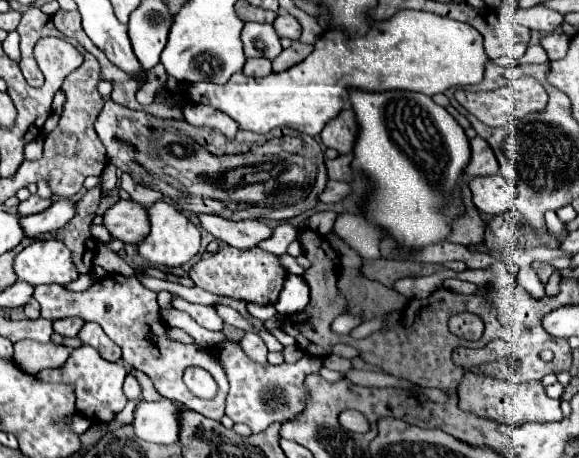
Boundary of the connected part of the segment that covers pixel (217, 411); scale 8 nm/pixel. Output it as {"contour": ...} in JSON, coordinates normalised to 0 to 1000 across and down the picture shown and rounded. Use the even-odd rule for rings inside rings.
{"contour":[[[185,600],[181,609],[168,609],[150,635],[140,635],[140,640],[119,635],[116,627],[98,622],[98,618],[64,622],[57,648],[67,657],[71,692],[78,692],[78,697],[92,701],[92,697],[109,697],[109,692],[136,692],[143,701],[171,705],[174,718],[188,731],[188,740],[195,740],[209,758],[212,788],[223,801],[247,810],[264,832],[268,849],[282,867],[313,876],[326,893],[333,893],[361,915],[371,915],[371,919],[382,919],[382,910],[389,906],[389,867],[396,858],[396,832],[392,832],[392,814],[389,814],[385,797],[375,784],[368,784],[354,758],[344,758],[340,749],[320,753],[320,749],[299,745],[292,736],[295,714],[288,714],[275,692],[271,640],[247,627],[237,605]],[[320,788],[326,788],[326,797],[344,797],[344,801],[358,806],[371,823],[371,832],[378,841],[378,858],[371,871],[347,876],[344,867],[326,858],[326,849],[320,845],[320,836],[313,828]]]}

